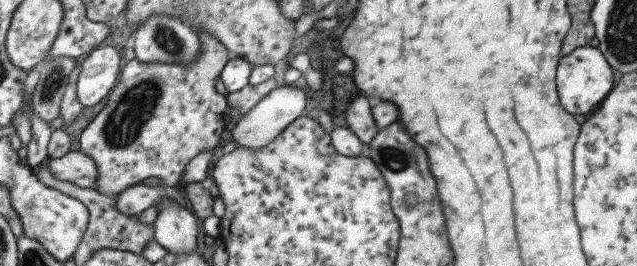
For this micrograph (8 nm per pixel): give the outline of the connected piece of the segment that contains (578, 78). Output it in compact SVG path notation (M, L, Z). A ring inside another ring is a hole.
M589 44L573 49L571 53L559 58L555 84L557 84L557 96L559 104L565 112L579 117L589 112L593 106L605 98L605 95L613 86L612 68L608 65L606 58L599 52L597 47L590 47Z

